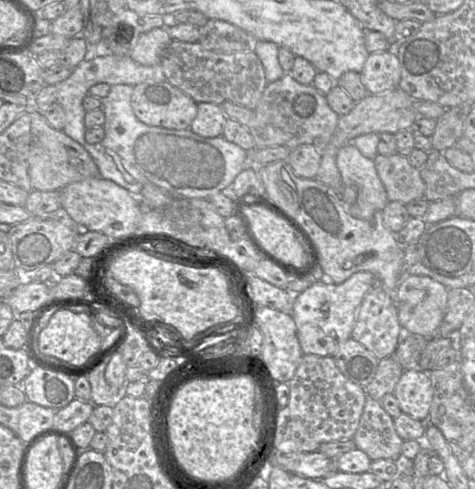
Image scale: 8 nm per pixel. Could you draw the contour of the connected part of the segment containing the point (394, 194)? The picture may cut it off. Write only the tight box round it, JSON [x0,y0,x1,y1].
[373,153,425,205]

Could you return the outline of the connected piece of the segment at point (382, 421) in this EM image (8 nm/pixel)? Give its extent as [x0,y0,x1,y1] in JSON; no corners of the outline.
[353,394,403,461]

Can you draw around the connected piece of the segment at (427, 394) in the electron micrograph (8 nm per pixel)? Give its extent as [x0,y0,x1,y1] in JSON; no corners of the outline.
[393,370,433,421]

